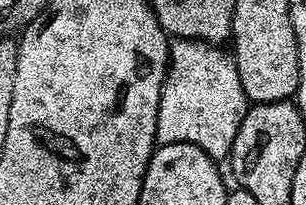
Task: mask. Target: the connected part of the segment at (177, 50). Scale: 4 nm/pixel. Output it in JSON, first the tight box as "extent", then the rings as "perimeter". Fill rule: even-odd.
{"extent":[153,38,249,161],"perimeter":[[[172,38],[169,43],[169,62],[167,65],[167,75],[163,79],[163,86],[159,89],[159,108],[157,109],[157,133],[153,137],[156,144],[160,143],[192,143],[201,149],[205,149],[205,153],[210,159],[223,161],[230,156],[231,146],[237,137],[237,129],[241,129],[241,121],[245,117],[249,100],[245,89],[241,89],[241,77],[237,73],[237,65],[234,58],[230,54],[223,52],[224,48],[219,45],[203,43],[199,39],[176,39]]]}

